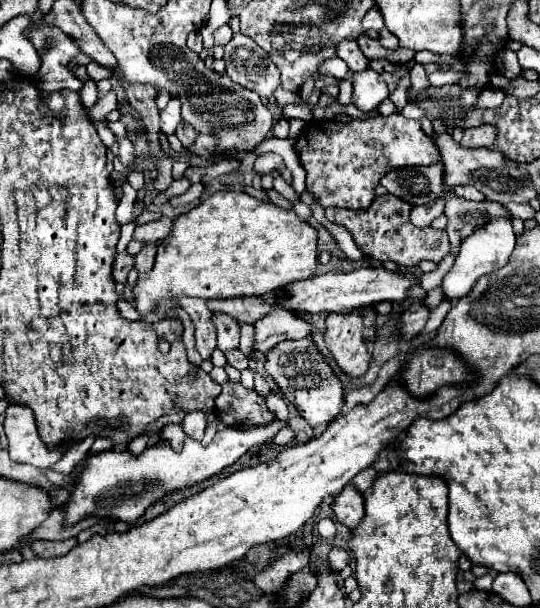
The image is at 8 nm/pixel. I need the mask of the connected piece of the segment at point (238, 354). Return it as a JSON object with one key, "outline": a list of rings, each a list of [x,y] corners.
{"outline":[[[230,349],[230,351],[226,353],[226,359],[228,359],[228,363],[230,363],[232,367],[236,367],[238,371],[242,371],[242,369],[248,367],[248,357],[246,357],[240,349]]]}

